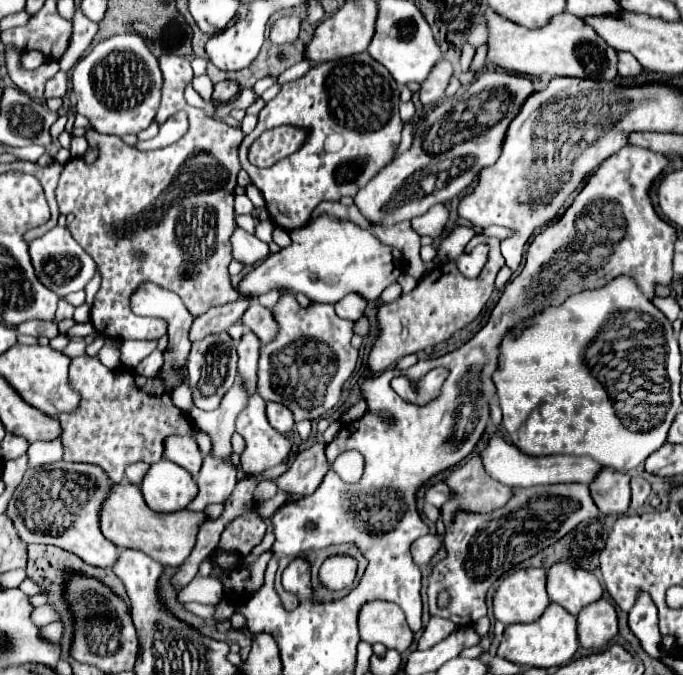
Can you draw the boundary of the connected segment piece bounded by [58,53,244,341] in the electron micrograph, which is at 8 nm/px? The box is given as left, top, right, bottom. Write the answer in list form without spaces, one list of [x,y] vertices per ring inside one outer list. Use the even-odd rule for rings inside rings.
[[[176,53],[160,55],[160,69],[164,73],[162,103],[156,115],[158,123],[164,123],[176,111],[186,111],[190,119],[190,131],[170,147],[140,151],[126,145],[116,135],[102,135],[94,129],[86,131],[86,141],[92,141],[98,149],[96,161],[90,165],[82,157],[70,159],[64,165],[58,183],[58,207],[62,213],[74,213],[74,221],[68,225],[72,237],[92,255],[98,263],[98,273],[102,277],[100,291],[96,293],[92,307],[94,329],[112,339],[160,339],[166,335],[166,325],[156,317],[138,317],[130,309],[130,297],[142,283],[156,283],[158,287],[176,291],[182,297],[188,311],[198,317],[212,307],[230,303],[238,299],[228,275],[228,265],[232,261],[230,235],[236,227],[234,221],[234,187],[236,175],[240,171],[238,147],[244,139],[242,129],[228,127],[222,121],[214,121],[204,115],[204,111],[190,107],[184,101],[184,87],[192,81],[194,73],[190,61],[178,57]]]

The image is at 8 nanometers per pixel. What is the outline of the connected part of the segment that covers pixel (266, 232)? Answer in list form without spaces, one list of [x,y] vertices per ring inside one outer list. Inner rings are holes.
[[[264,219],[264,221],[258,221],[256,223],[256,237],[258,239],[262,239],[264,243],[270,243],[272,241],[272,229],[274,229],[274,225],[272,225],[272,221],[268,221],[268,219]]]

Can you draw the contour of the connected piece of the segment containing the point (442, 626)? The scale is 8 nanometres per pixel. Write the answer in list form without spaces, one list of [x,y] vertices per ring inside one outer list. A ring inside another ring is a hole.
[[[432,617],[428,621],[428,625],[424,627],[422,635],[420,635],[420,641],[418,641],[418,649],[428,649],[436,643],[440,643],[442,639],[446,639],[452,631],[456,629],[456,625],[448,619],[442,619],[442,617]]]

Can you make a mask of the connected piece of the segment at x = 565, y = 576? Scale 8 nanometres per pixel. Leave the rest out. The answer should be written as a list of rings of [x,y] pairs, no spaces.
[[[556,563],[548,571],[548,595],[568,613],[578,615],[580,609],[602,597],[602,585],[588,571]]]

